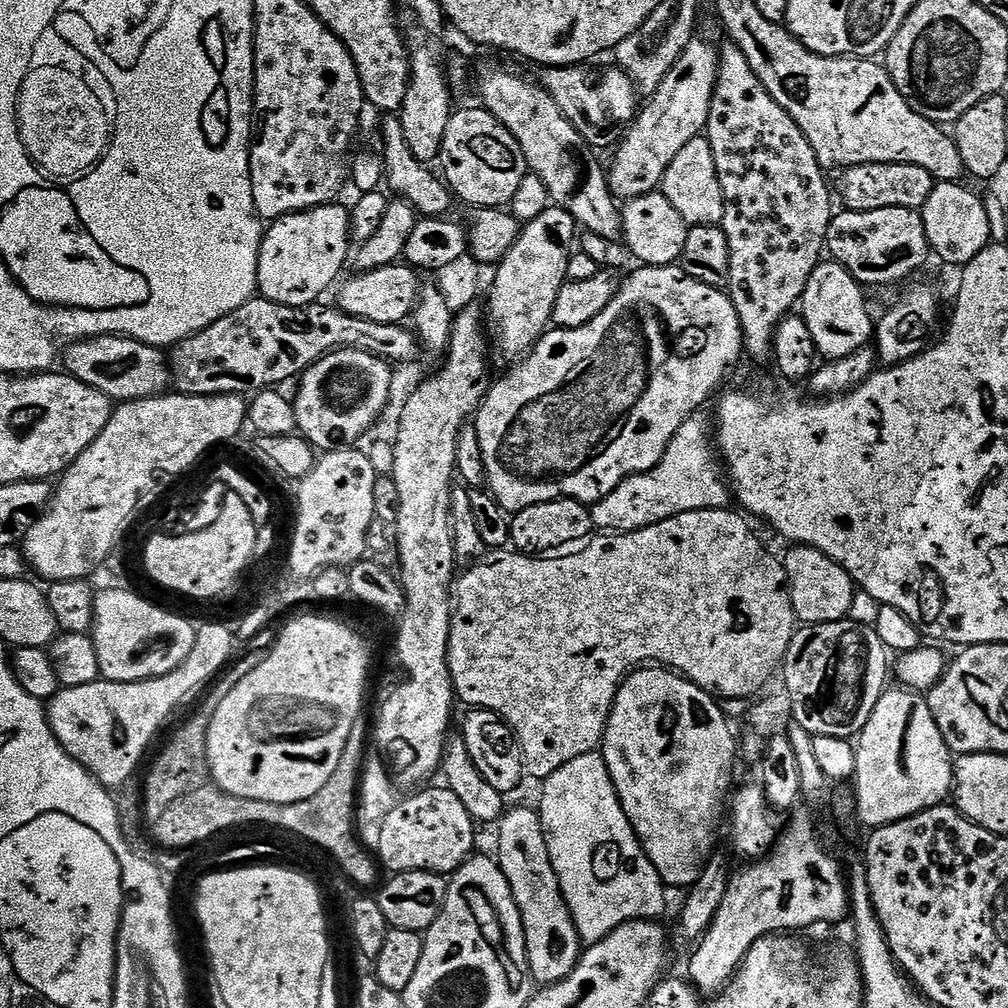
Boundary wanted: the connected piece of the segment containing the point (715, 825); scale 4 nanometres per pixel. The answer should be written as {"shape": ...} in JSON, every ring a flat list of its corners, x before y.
{"shape":[[641,666,631,672,628,677,620,683,618,694,612,703,612,709,608,715,608,725,604,728,604,739,602,741,602,755,606,766,610,770,610,778,616,787,618,798,622,802,622,810,634,830,634,834,640,839,642,850,646,858,658,870,661,880,669,889,682,888,688,890,692,885,699,882,699,876,708,864,709,857,717,847,716,831,720,828,720,819,726,816,726,801,730,796,732,784,732,767,738,764,738,740,732,737,730,720,724,716,719,703,708,692,702,691,696,683,688,680,679,672,671,671,663,666]]}

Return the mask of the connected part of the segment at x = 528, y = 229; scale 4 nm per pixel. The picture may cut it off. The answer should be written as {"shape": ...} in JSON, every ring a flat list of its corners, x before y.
{"shape":[[564,208,538,214,536,220,523,227,519,239,495,269,490,280,492,297,486,303,486,312,491,323,492,320,496,323,500,352,511,362,527,356,540,337,549,331,558,290,562,290,568,280,568,263,574,255,572,243,576,232,576,218]]}

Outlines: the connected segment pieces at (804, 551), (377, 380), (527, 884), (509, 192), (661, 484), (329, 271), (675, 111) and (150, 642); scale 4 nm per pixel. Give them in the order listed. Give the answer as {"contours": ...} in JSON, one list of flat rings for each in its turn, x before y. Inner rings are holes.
{"contours":[[[798,544,789,549,788,553,783,553,782,563,786,570,792,609,797,621,801,625,811,626,845,619,854,591,851,574,841,564,834,562,834,558,822,554,822,550,805,544]],[[338,348,335,352,325,354,321,360,306,369,298,380,300,389,294,395,294,407,299,435,313,449,323,450,325,453,359,445,359,440,375,426,376,419,383,414,384,407,392,396,392,371,394,368,389,361,357,348]],[[509,807,498,823,501,833,495,859,502,874,506,874,506,882,510,882,514,902,520,911,528,951,528,969,532,971,533,981,537,985,557,984,569,976,579,962,582,941,564,901,558,874,554,874,554,866,550,862,550,850,546,846,539,811,535,807]],[[482,106,453,111,446,126,446,138,438,157,442,179,457,201,465,200,477,208,504,208,530,174,522,146]],[[694,414,678,429,666,446,666,454,662,454,658,466,626,478,614,491,606,494,606,498,591,505,592,521,601,533,633,532,683,512,729,507,730,488,722,475,721,461,714,451,710,424,708,432,708,424,702,417]],[[340,202,323,204,271,221,260,241,256,271,259,295,265,300,291,308,307,308,317,303,320,295,341,279,340,271,344,263,347,260,349,263,351,234,349,209,343,208]],[[700,38,689,42,656,92,647,97,648,105,639,109,636,119,624,133,624,139,615,145,616,157,612,160,612,168,610,164,607,169,608,185,612,187,613,196,627,202,657,191,663,185,670,162,674,162,682,146,705,135,712,98,716,95,719,65,717,45]],[[134,590,96,592,96,618,90,637,97,648,103,679,138,682,170,674,194,650,196,628,188,620,143,600]]]}

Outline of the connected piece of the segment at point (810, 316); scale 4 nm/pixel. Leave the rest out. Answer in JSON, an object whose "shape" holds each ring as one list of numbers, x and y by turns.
{"shape":[[821,261,811,272,801,296,800,315,813,335,817,353,824,360,846,358,846,354,852,354,871,343,875,323,870,316,864,292,863,285,836,261]]}

